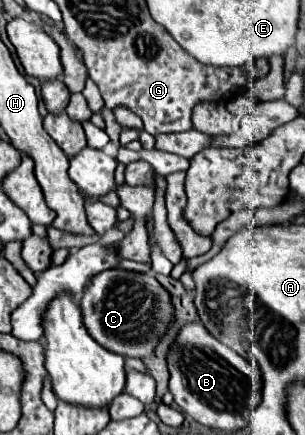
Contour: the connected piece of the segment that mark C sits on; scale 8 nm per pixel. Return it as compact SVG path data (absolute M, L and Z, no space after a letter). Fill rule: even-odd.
M120 266L96 274L80 300L82 320L90 336L110 352L124 358L150 358L176 320L170 292L156 280L154 274L130 272Z

